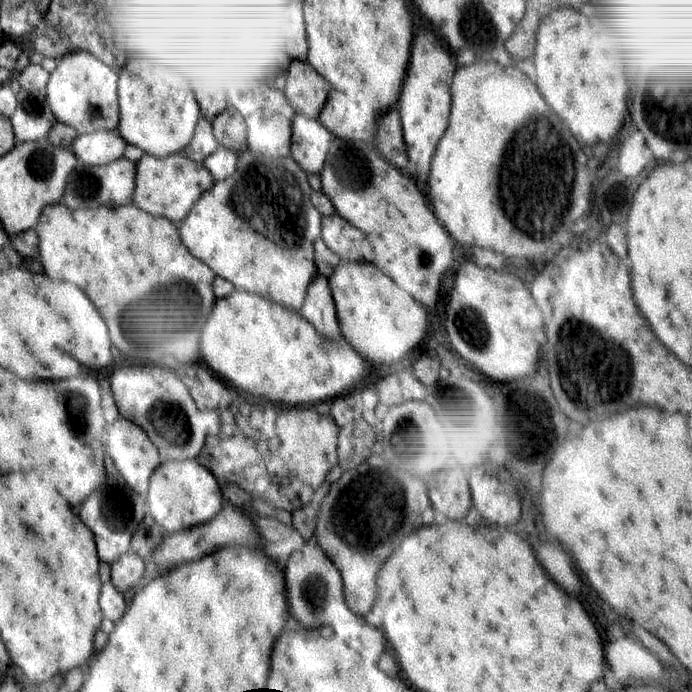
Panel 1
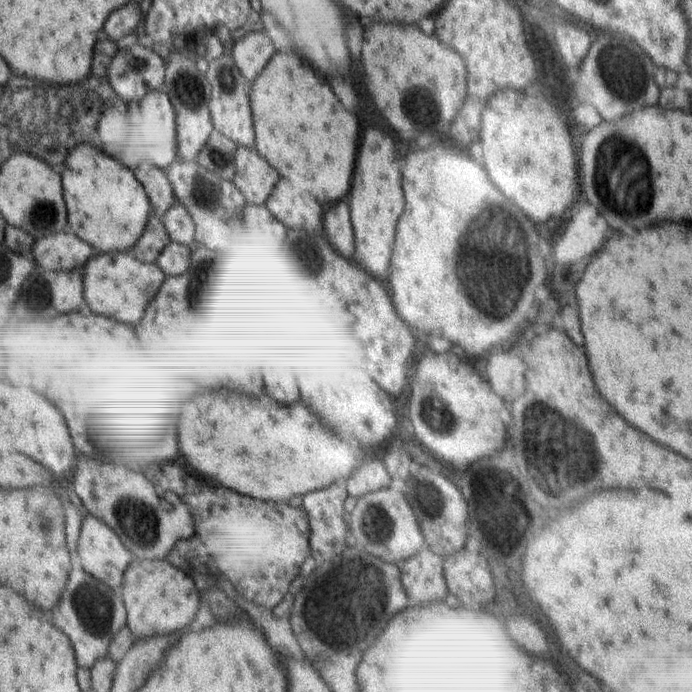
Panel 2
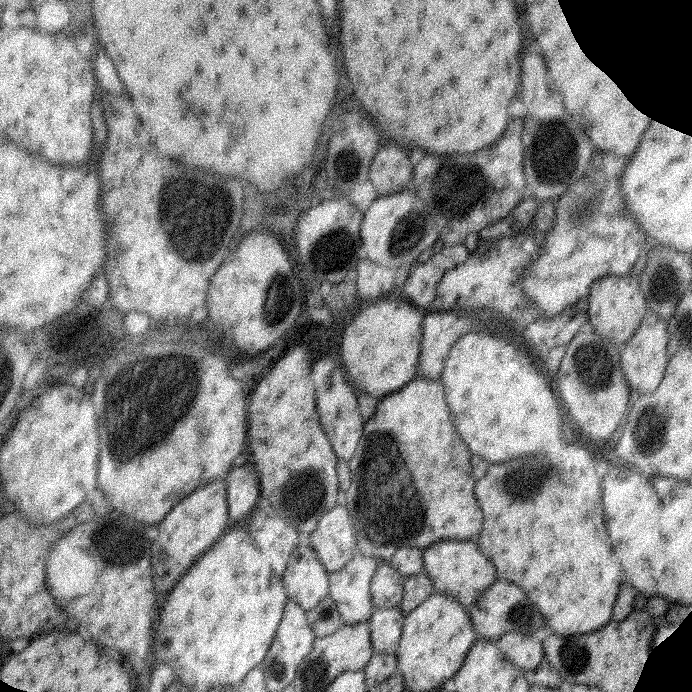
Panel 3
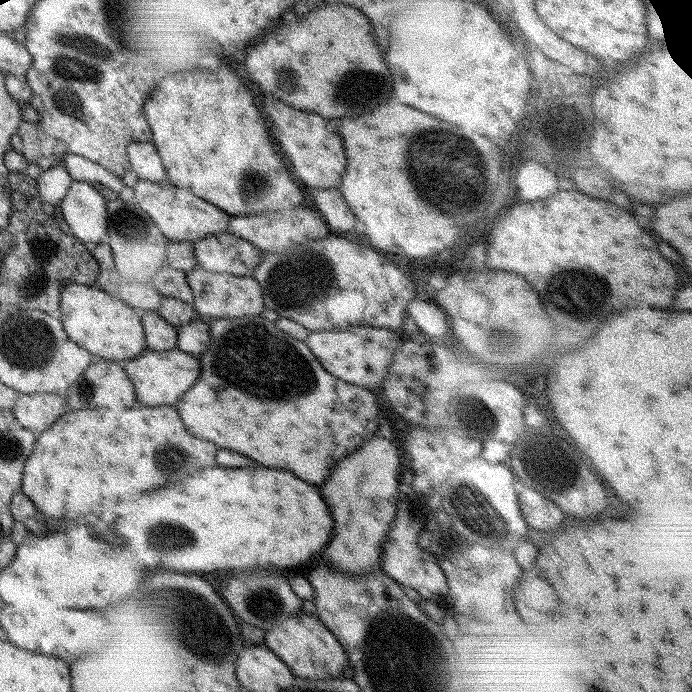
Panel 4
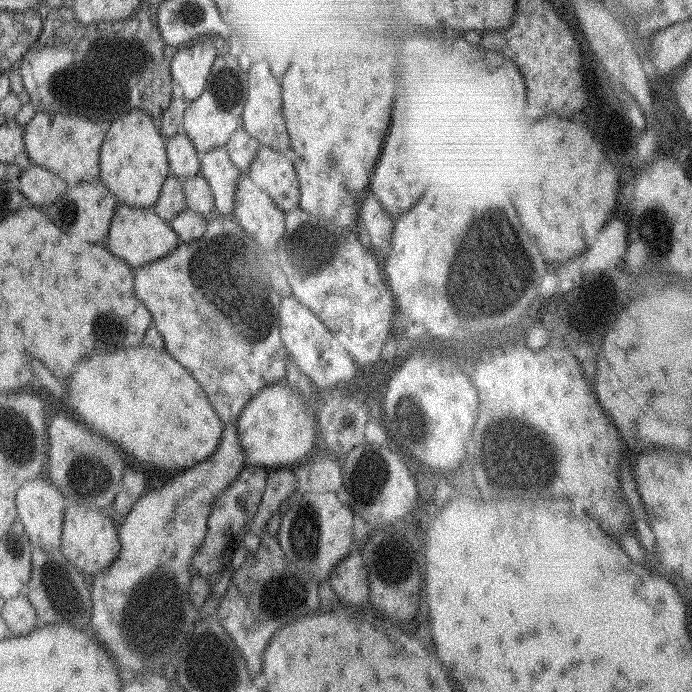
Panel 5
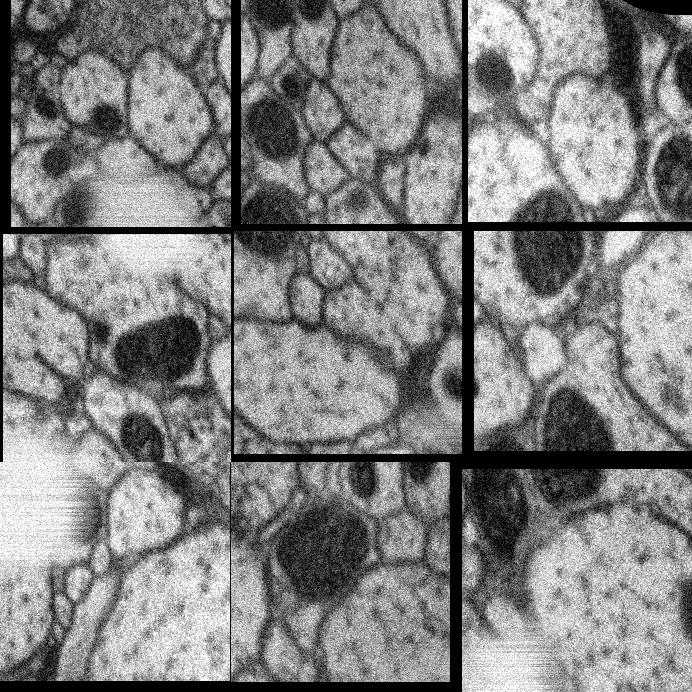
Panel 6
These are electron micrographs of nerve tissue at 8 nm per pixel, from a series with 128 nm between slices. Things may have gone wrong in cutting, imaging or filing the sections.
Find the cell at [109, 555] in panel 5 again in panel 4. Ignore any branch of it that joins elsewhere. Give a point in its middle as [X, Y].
[307, 647]

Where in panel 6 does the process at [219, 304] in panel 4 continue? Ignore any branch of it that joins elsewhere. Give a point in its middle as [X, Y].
[324, 172]

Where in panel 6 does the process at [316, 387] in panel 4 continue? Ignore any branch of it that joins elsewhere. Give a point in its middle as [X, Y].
[241, 253]

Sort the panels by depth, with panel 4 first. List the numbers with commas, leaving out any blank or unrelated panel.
4, 5, 3, 1, 2, 6

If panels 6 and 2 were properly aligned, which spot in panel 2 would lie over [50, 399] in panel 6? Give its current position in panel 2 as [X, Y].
[41, 490]

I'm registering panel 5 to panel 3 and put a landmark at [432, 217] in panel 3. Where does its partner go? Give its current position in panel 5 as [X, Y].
[295, 552]

